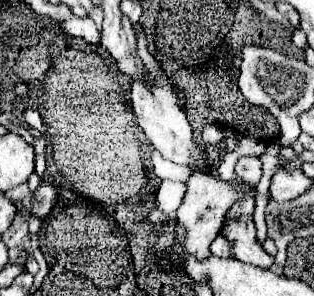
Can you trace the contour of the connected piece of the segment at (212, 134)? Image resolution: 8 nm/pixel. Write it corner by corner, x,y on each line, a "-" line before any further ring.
206,124
203,128
203,142
213,144
213,146
221,146
221,142
223,142
221,127
217,128
215,124

